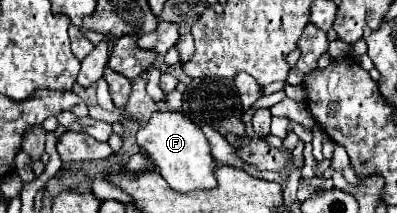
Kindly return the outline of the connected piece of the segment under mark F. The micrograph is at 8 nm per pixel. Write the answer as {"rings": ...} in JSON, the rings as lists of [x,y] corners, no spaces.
{"rings":[[[167,111],[167,113],[153,113],[151,119],[143,129],[137,133],[139,147],[151,155],[157,163],[159,173],[179,193],[189,193],[195,189],[213,189],[217,185],[217,179],[213,175],[215,171],[215,159],[211,155],[211,147],[203,135],[203,131],[189,121],[183,113]]]}

